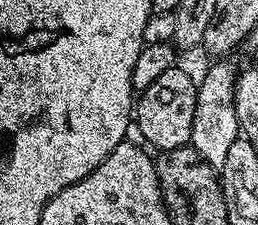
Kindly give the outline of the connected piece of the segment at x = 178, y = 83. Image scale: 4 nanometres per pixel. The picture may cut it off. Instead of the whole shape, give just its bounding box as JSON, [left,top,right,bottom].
[133,65,197,152]

